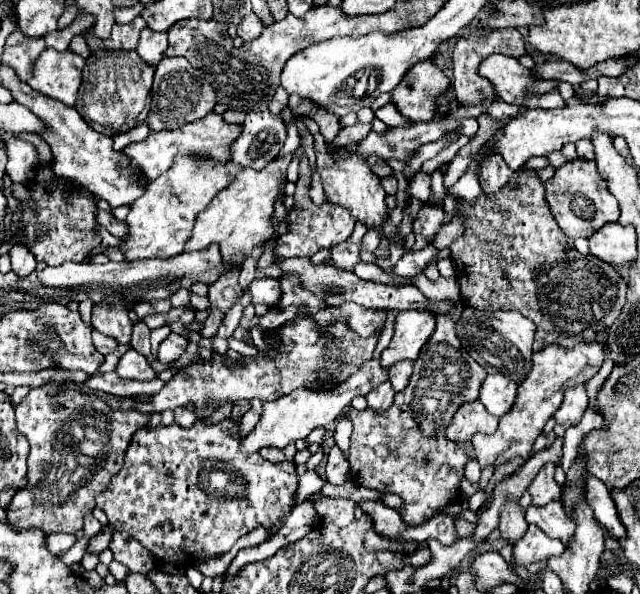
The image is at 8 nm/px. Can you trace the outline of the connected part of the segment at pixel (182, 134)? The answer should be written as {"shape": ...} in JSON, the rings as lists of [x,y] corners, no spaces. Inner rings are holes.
{"shape":[[[211,112],[201,120],[185,124],[183,128],[151,132],[143,142],[129,144],[123,152],[143,170],[143,174],[149,180],[155,180],[155,178],[159,178],[163,172],[167,172],[171,168],[173,158],[177,154],[199,154],[199,156],[211,156],[211,158],[215,158],[219,162],[227,162],[229,152],[231,152],[231,144],[237,140],[239,134],[241,134],[239,124],[227,124],[221,114]]]}

